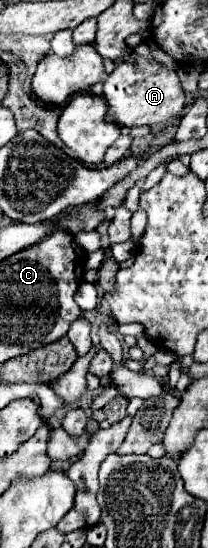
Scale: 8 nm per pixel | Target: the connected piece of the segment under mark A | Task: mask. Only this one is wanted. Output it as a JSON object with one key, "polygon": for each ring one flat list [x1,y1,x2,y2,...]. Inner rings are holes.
{"polygon":[[128,54,128,60,116,64,114,72,106,76,102,96,108,104,106,118,120,126,154,126,164,124,184,108,184,90,176,70,166,68,154,58]]}

